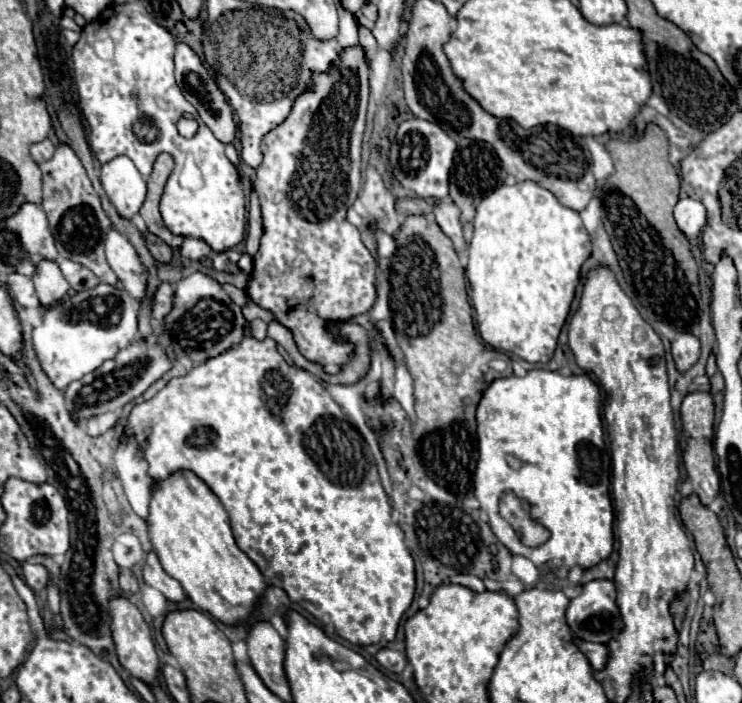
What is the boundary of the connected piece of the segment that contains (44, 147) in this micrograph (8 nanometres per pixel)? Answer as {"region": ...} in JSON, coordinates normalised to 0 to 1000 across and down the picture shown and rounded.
{"region":[[[59,198],[59,201],[46,203],[46,206],[40,209],[40,223],[43,223],[49,232],[57,232],[57,229],[62,229],[62,226],[70,223],[73,212],[75,212],[75,206],[73,206],[67,198]]]}

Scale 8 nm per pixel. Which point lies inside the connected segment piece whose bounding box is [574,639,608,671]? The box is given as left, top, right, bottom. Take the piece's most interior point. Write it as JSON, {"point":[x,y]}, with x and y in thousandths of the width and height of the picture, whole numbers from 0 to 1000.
{"point":[803,927]}

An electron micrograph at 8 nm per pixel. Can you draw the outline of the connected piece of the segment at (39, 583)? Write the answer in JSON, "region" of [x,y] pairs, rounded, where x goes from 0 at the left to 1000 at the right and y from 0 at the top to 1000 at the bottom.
{"region":[[[30,801],[30,812],[32,812],[32,826],[43,841],[57,841],[65,832],[65,812],[59,804]]]}

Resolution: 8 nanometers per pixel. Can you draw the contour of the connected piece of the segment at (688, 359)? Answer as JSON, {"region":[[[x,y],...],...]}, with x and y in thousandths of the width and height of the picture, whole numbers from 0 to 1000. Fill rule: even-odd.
{"region":[[[927,471],[914,474],[914,479],[906,485],[906,508],[911,514],[914,528],[930,525],[943,508],[943,485],[941,485],[941,479],[927,474]]]}

